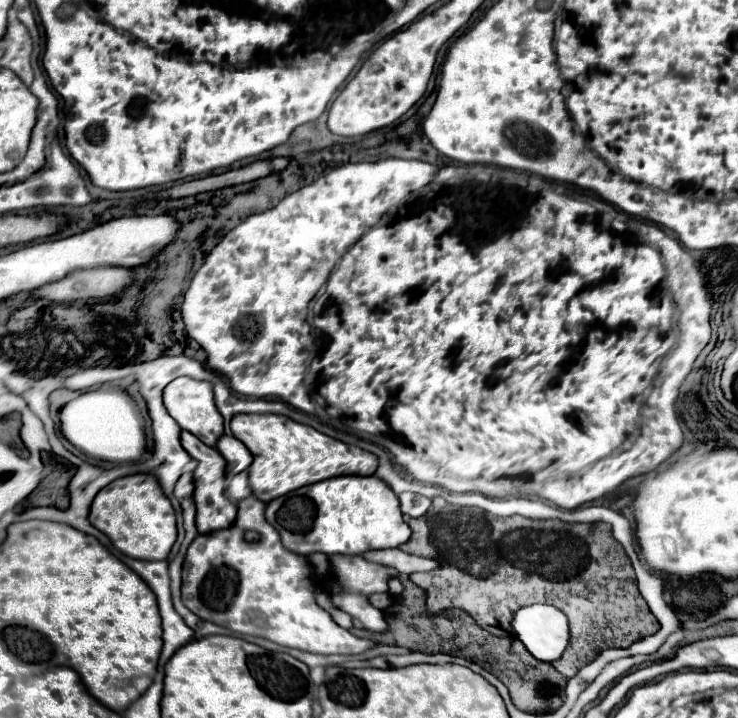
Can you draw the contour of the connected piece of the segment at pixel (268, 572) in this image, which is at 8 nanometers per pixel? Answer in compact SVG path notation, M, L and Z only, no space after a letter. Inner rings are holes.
M254 495L246 497L236 503L238 505L238 517L234 525L222 531L212 531L206 535L198 535L192 545L188 547L186 559L184 559L184 573L182 573L182 601L184 605L196 613L200 619L228 627L234 633L240 635L256 635L270 639L282 647L292 647L308 653L322 653L322 655L354 655L372 649L376 643L367 639L358 638L348 629L342 629L336 625L330 613L322 607L318 607L314 591L316 583L312 579L312 565L308 557L298 557L298 553L290 553L280 537L278 531L266 521L264 509L266 503L258 501ZM248 529L254 529L262 535L260 543L250 545L244 539L244 533Z

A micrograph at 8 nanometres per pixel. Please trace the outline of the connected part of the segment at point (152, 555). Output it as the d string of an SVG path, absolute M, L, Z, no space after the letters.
M138 473L112 481L92 501L90 523L106 533L114 547L140 561L162 561L170 555L176 541L174 507L162 493L154 475Z

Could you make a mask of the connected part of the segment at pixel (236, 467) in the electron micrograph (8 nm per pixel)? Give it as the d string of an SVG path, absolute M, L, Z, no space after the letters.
M222 435L218 439L216 449L226 459L226 475L228 475L228 479L234 477L236 473L248 469L250 463L252 463L252 453L246 449L246 445L242 441L238 441L232 435Z

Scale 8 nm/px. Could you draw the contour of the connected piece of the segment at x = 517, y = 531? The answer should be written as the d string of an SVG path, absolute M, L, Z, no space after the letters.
M442 497L432 501L426 517L404 517L404 521L410 525L412 537L400 545L400 549L440 563L436 571L410 575L410 581L426 591L426 605L430 613L440 613L452 607L464 609L492 635L506 635L512 633L510 617L518 611L518 607L550 603L570 617L572 639L564 657L558 659L558 671L564 677L574 677L582 665L588 665L604 649L630 647L632 641L648 637L660 629L658 619L650 613L646 601L638 593L632 563L622 545L612 537L612 527L608 523L564 523L556 519L536 521L520 515L494 517L474 507L450 505Z

